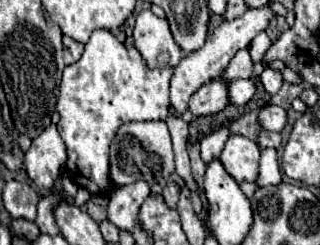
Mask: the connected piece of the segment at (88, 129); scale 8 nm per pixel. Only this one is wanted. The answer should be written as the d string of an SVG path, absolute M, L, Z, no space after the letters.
M93 31L91 39L85 43L85 51L79 57L79 61L67 65L63 69L63 81L59 87L57 97L57 111L61 115L61 121L57 123L59 135L65 141L67 147L67 175L77 183L79 187L107 195L111 191L111 179L109 179L109 143L115 137L115 131L119 125L129 121L149 121L149 119L165 119L167 107L169 107L169 79L173 75L171 67L165 69L147 69L139 51L127 49L123 43L117 41L117 37L111 31Z

